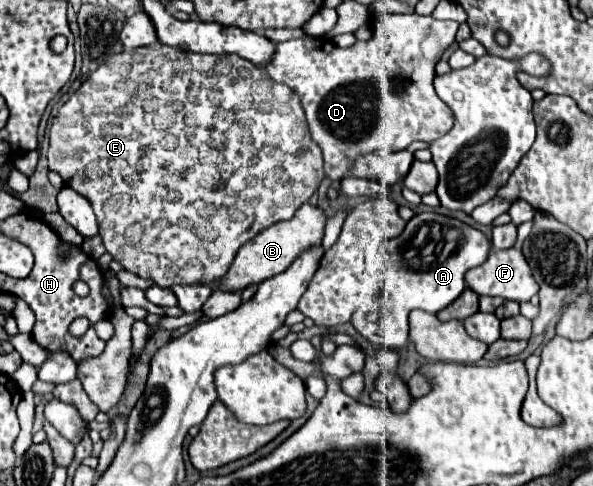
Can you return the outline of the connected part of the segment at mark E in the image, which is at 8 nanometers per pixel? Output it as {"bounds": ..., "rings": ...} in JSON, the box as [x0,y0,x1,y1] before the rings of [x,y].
{"bounds":[49,45,323,287],"rings":[[[161,45],[155,47],[137,47],[133,51],[123,51],[111,55],[97,71],[93,71],[81,87],[69,97],[67,103],[61,105],[59,113],[51,125],[51,143],[49,143],[49,169],[57,171],[65,185],[73,187],[77,193],[85,195],[93,205],[93,211],[99,221],[99,235],[103,239],[105,249],[119,261],[127,271],[151,279],[159,287],[173,285],[197,285],[205,283],[209,287],[217,285],[233,265],[233,259],[243,243],[253,239],[257,233],[267,229],[277,221],[291,219],[297,207],[309,201],[309,197],[317,191],[323,181],[323,157],[321,149],[313,143],[303,107],[299,107],[299,97],[285,85],[275,83],[263,69],[257,69],[247,59],[237,55],[199,55],[191,51],[183,51],[177,47]]]}

